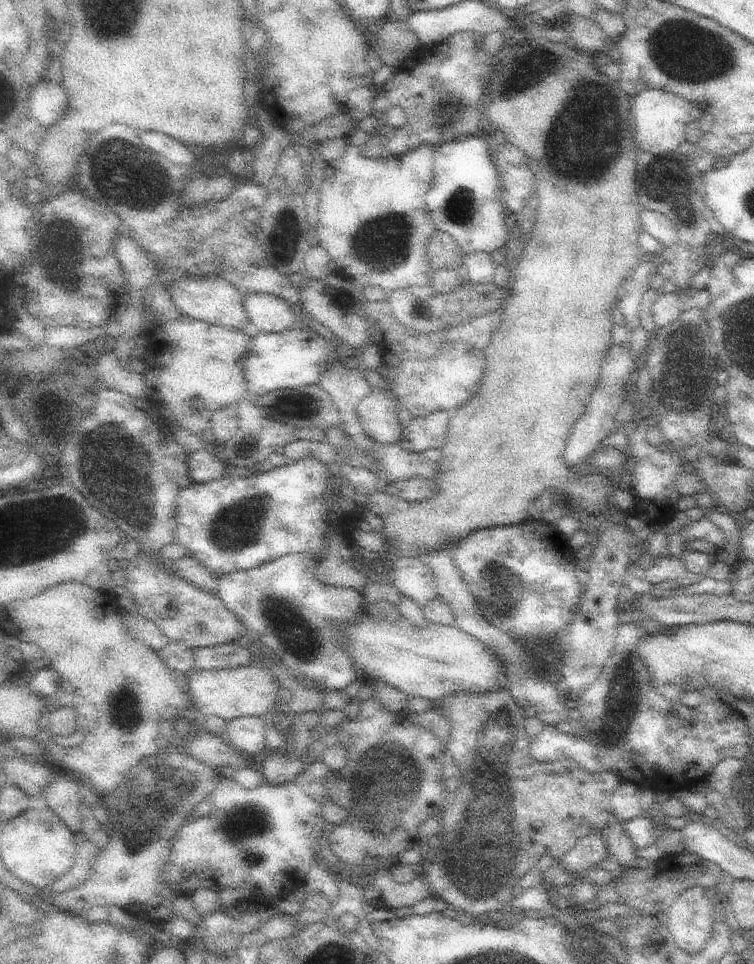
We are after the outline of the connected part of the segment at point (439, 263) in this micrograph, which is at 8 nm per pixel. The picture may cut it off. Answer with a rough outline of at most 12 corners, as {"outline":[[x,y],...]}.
{"outline":[[436,230],[426,252],[433,272],[463,272],[465,254]]}

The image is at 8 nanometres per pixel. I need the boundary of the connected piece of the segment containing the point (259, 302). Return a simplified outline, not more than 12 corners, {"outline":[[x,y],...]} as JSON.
{"outline":[[270,293],[243,297],[259,332],[295,326],[293,308]]}

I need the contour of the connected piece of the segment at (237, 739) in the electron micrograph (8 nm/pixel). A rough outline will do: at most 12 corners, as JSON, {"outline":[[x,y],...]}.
{"outline":[[261,716],[228,723],[225,739],[259,759],[267,745]]}

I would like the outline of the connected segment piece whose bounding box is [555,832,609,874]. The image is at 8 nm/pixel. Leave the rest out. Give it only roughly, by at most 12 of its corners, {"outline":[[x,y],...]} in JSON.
{"outline":[[605,833],[584,836],[555,864],[583,874],[609,855]]}

